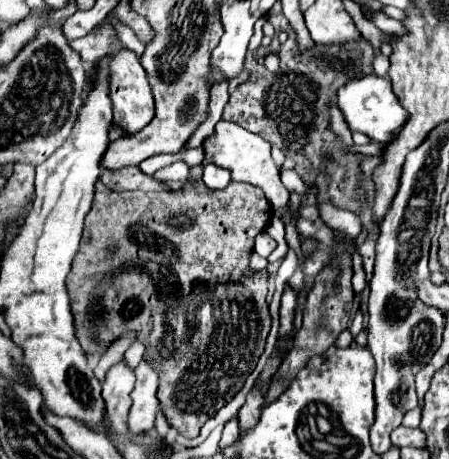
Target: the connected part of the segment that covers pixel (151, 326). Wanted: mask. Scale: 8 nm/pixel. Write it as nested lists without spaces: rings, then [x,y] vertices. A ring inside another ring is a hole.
[[[201,179],[185,185],[181,191],[161,191],[161,193],[143,193],[143,191],[113,191],[105,187],[101,181],[95,185],[95,199],[93,199],[93,209],[85,217],[85,227],[83,227],[83,237],[79,245],[79,253],[73,259],[73,267],[67,277],[67,291],[71,297],[71,311],[75,317],[75,327],[77,327],[77,339],[85,353],[101,353],[113,339],[127,331],[137,331],[137,339],[145,343],[145,359],[153,363],[153,367],[159,371],[159,391],[157,397],[161,401],[161,409],[171,423],[181,435],[193,439],[199,435],[201,427],[209,417],[213,417],[223,405],[227,405],[237,391],[243,389],[247,377],[253,373],[263,349],[265,349],[265,339],[269,335],[271,327],[271,315],[267,309],[267,275],[263,271],[253,271],[249,267],[249,257],[253,253],[253,241],[255,235],[265,229],[269,223],[273,211],[269,201],[265,201],[265,195],[261,189],[249,185],[249,183],[229,183],[225,189],[209,189]],[[219,345],[225,345],[227,353],[213,353],[219,351]]]

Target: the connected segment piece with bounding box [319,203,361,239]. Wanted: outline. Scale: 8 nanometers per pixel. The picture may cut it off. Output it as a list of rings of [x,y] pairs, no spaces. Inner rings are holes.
[[[329,203],[319,205],[321,217],[323,221],[333,229],[333,231],[341,231],[345,235],[349,235],[351,239],[355,239],[361,233],[361,221],[357,219],[357,215],[353,211],[347,209],[337,209]]]

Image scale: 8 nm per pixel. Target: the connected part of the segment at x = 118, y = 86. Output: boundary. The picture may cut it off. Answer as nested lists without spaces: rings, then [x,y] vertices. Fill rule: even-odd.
[[[129,49],[119,51],[113,61],[109,63],[111,71],[111,101],[113,101],[113,115],[115,115],[115,125],[125,129],[125,135],[133,135],[141,131],[153,117],[155,105],[153,105],[153,95],[151,95],[151,85],[147,81],[147,73],[137,61],[135,53]]]

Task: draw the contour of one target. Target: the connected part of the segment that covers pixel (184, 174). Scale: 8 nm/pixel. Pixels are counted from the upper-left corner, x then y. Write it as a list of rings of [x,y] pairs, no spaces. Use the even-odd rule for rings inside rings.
[[[177,161],[163,169],[163,177],[169,181],[185,181],[189,177],[189,165],[185,161]]]

